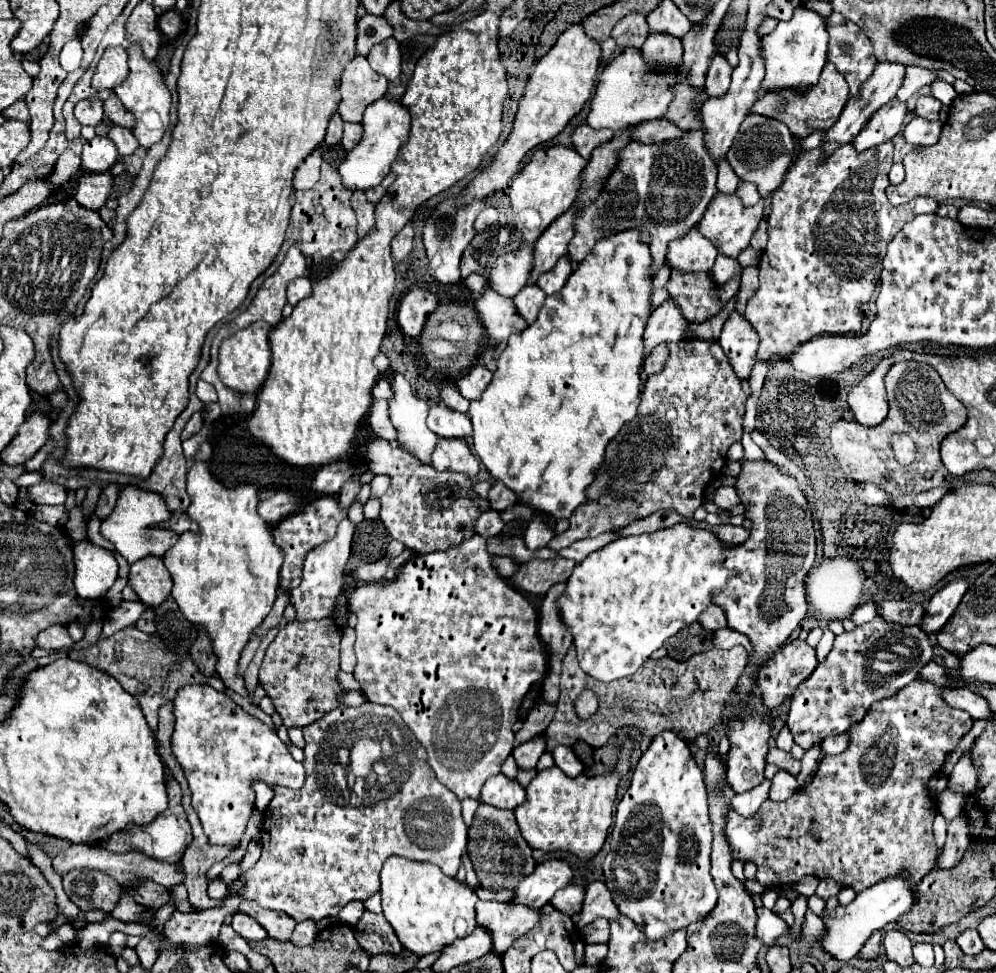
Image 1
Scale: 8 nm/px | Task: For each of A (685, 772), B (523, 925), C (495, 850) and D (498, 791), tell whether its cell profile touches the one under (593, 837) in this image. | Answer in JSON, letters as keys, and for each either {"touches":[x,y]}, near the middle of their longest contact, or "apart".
{"A":{"touches":[612,823]},"B":"apart","C":{"touches":[521,832]},"D":{"touches":[522,801]}}

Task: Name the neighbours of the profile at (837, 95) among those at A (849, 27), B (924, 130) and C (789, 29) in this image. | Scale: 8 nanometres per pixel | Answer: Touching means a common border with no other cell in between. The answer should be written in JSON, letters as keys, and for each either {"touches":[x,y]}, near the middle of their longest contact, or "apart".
{"A":{"touches":[841,75]},"B":"apart","C":{"touches":[795,90]}}

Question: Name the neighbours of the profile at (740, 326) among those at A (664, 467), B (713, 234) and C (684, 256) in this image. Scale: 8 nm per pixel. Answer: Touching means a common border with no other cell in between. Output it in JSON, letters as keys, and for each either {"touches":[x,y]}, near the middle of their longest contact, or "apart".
{"A":{"touches":[728,361]},"B":"apart","C":"apart"}

